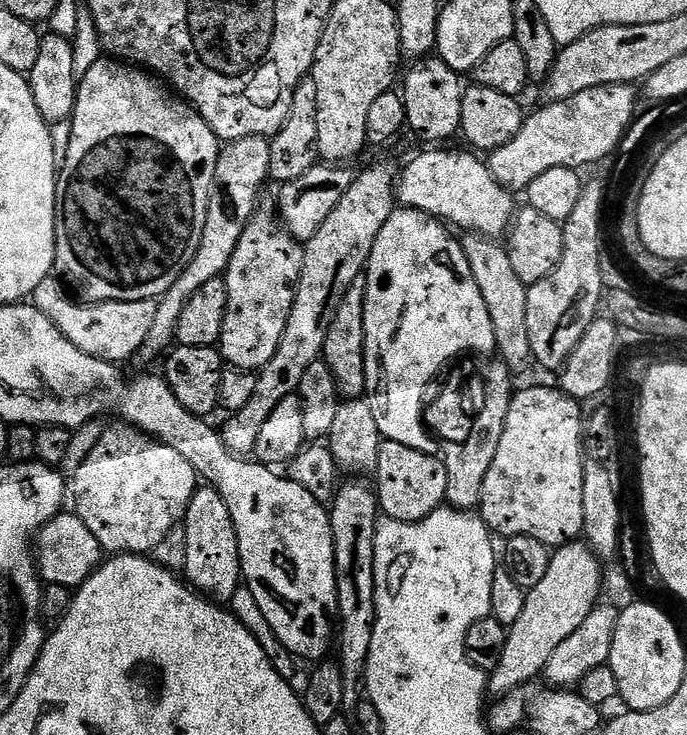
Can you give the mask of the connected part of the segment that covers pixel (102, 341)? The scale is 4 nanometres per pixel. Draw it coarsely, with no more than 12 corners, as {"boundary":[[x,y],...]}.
{"boundary":[[52,274],[34,307],[80,352],[137,355],[156,300],[77,302]]}

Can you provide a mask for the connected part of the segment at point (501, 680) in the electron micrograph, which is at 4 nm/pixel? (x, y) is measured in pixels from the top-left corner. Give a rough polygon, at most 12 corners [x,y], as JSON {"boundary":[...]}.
{"boundary":[[561,544],[527,589],[488,692],[543,673],[601,599],[602,561]]}

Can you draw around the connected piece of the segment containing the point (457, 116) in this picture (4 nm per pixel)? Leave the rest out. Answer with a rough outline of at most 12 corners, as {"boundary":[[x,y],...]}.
{"boundary":[[420,58],[402,87],[407,127],[424,140],[460,132],[465,81]]}

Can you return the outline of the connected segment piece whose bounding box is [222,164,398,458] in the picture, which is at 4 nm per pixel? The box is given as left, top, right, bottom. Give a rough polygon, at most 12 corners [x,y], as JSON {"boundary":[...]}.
{"boundary":[[398,168],[353,179],[304,244],[278,354],[222,427],[255,453],[278,402],[323,357],[330,322],[397,203]]}

